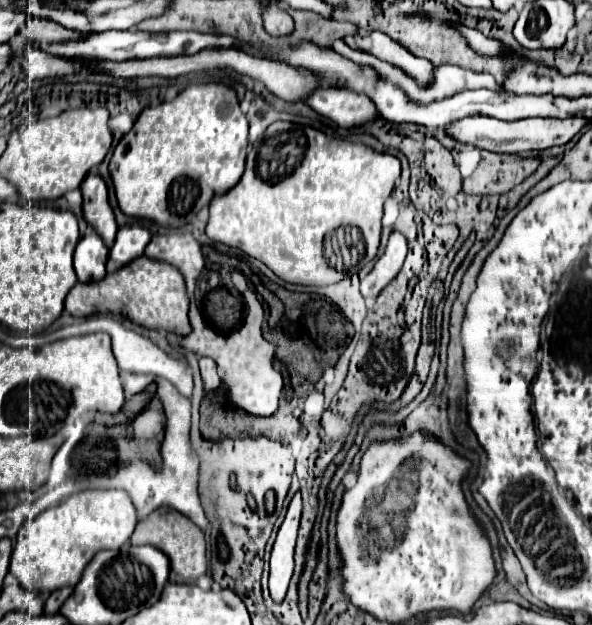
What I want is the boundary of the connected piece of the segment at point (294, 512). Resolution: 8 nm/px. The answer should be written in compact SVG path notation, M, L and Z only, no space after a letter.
M296 493L288 505L284 523L278 529L278 537L274 541L270 557L270 597L276 603L284 601L290 577L294 573L294 545L296 545L300 515L302 515L302 499L300 493Z

